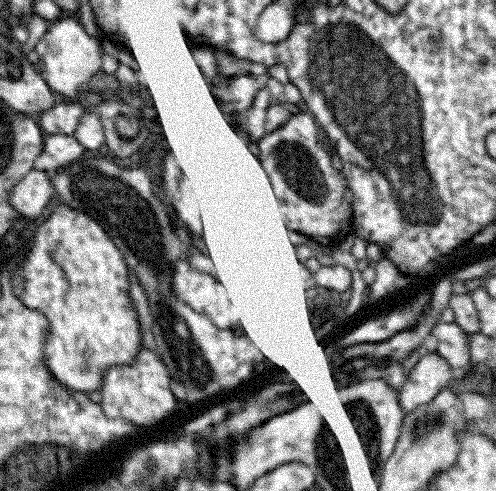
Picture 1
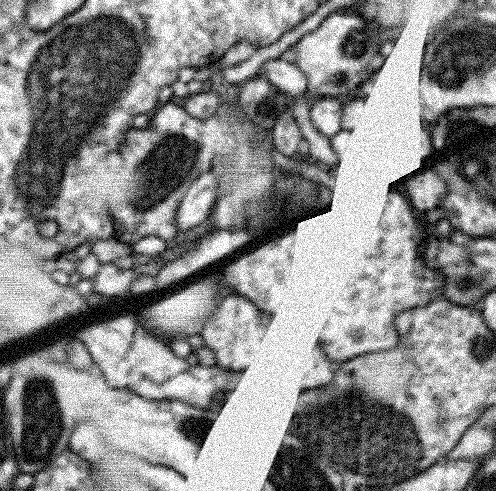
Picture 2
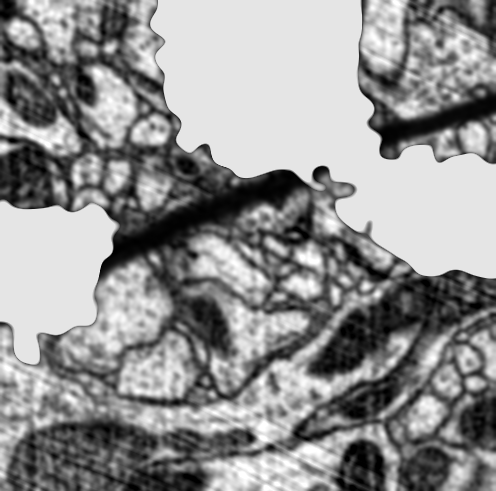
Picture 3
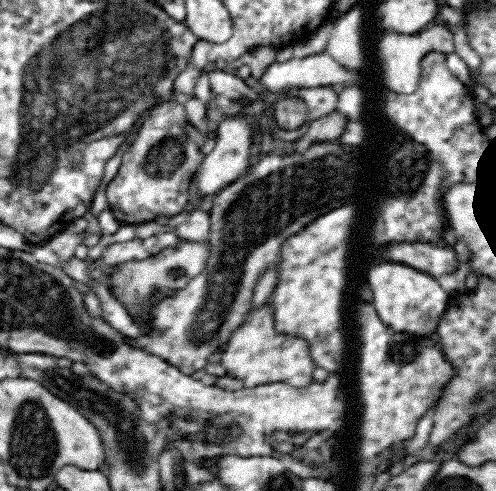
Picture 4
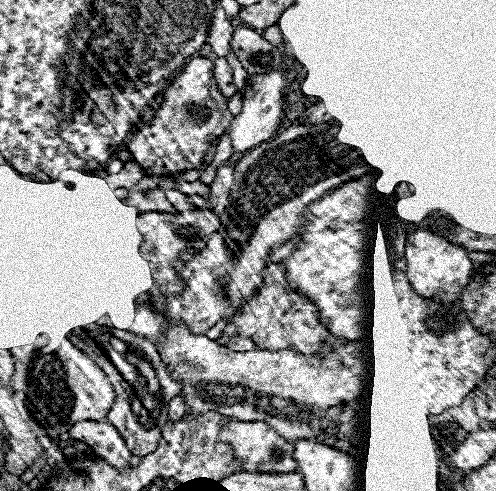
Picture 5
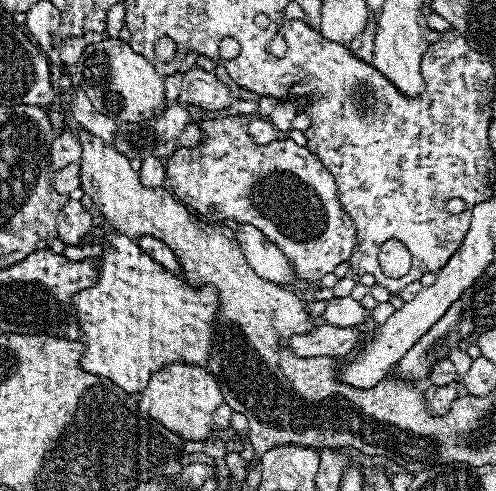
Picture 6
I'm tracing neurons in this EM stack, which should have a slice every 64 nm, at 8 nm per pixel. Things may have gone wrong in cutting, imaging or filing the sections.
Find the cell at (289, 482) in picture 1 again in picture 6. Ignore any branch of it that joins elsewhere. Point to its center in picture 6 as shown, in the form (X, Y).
(333, 461)

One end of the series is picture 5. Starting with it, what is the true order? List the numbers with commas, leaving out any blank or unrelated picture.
5, 4, 1, 3, 2, 6

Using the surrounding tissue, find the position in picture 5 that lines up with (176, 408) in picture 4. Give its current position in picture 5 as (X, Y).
(189, 364)

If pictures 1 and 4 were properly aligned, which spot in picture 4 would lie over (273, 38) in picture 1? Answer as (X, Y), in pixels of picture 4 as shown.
(208, 33)

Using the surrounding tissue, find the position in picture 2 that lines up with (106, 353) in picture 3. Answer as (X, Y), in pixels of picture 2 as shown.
(345, 340)

